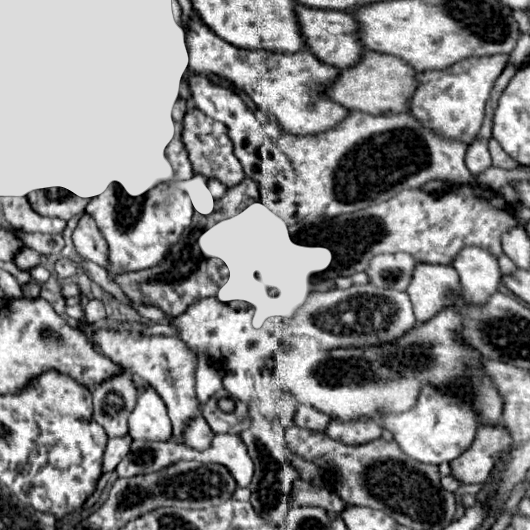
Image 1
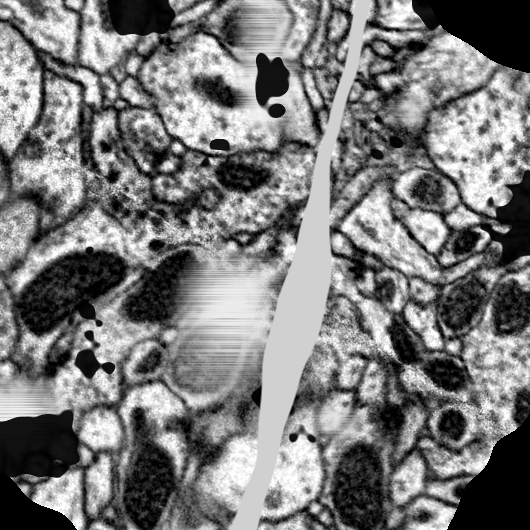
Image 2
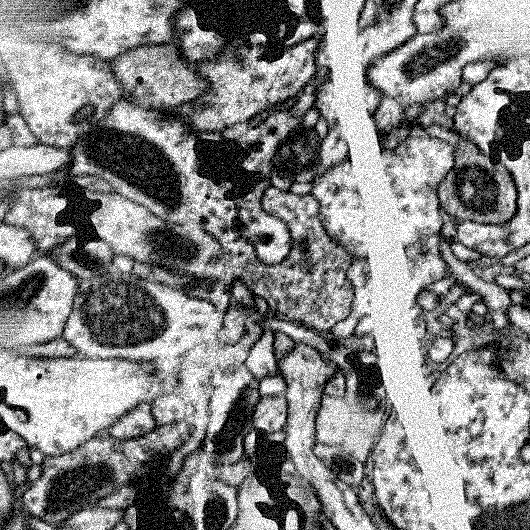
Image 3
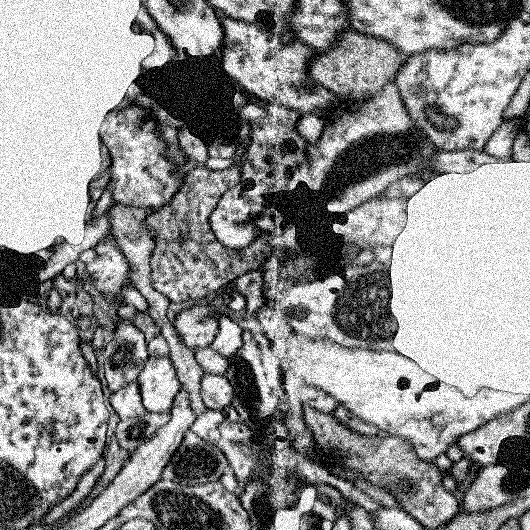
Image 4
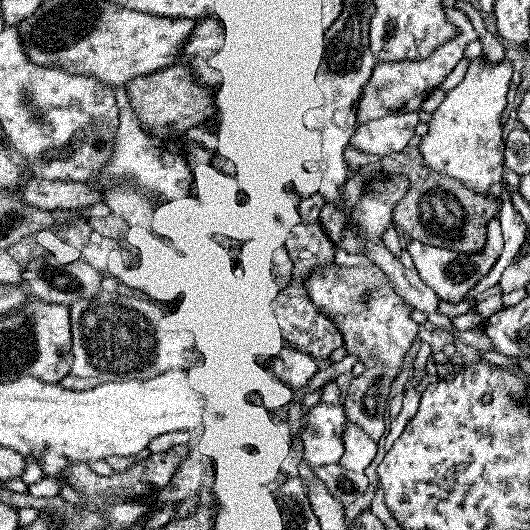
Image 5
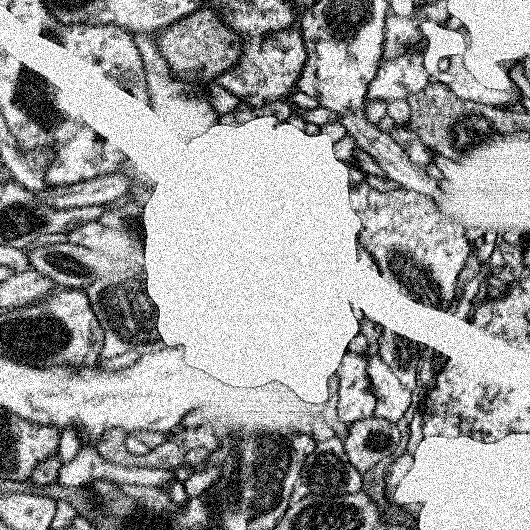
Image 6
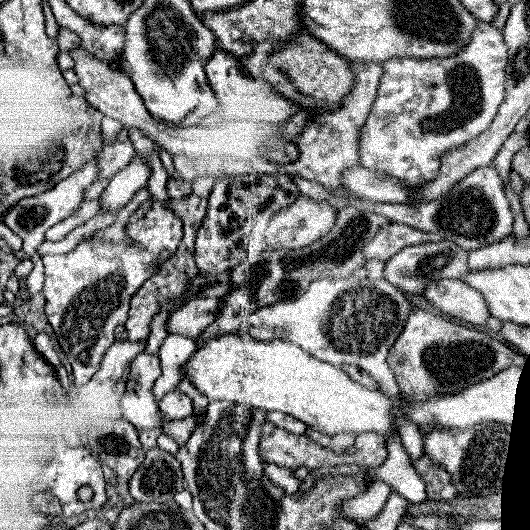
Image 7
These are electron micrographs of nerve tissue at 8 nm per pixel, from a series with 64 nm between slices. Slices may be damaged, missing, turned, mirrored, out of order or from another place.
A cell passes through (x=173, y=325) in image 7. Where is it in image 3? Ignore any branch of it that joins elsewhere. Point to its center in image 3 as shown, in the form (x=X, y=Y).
(x=305, y=373)

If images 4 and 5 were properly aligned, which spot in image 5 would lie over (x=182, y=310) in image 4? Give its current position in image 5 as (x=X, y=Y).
(x=313, y=361)

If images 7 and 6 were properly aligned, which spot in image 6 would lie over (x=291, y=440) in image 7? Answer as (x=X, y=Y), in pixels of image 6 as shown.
(x=192, y=434)

